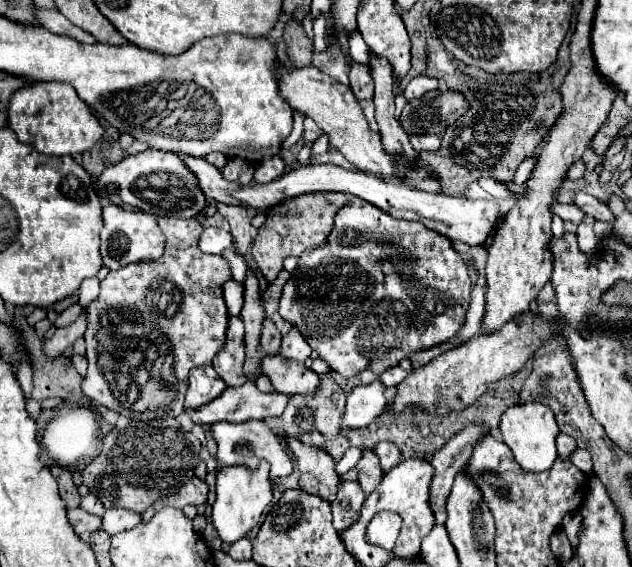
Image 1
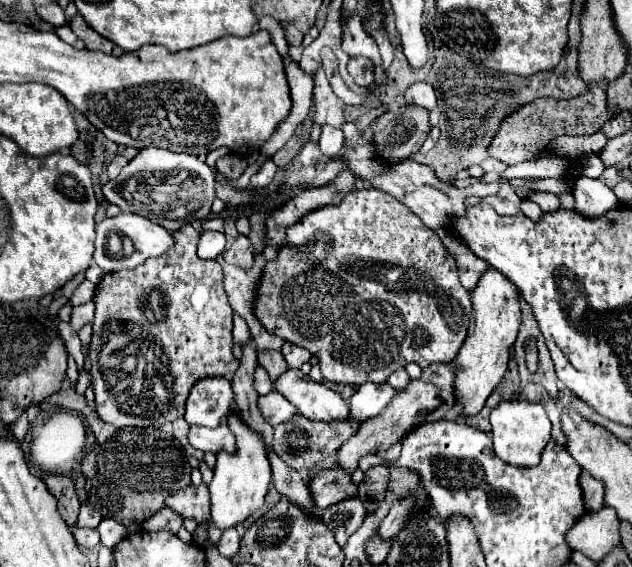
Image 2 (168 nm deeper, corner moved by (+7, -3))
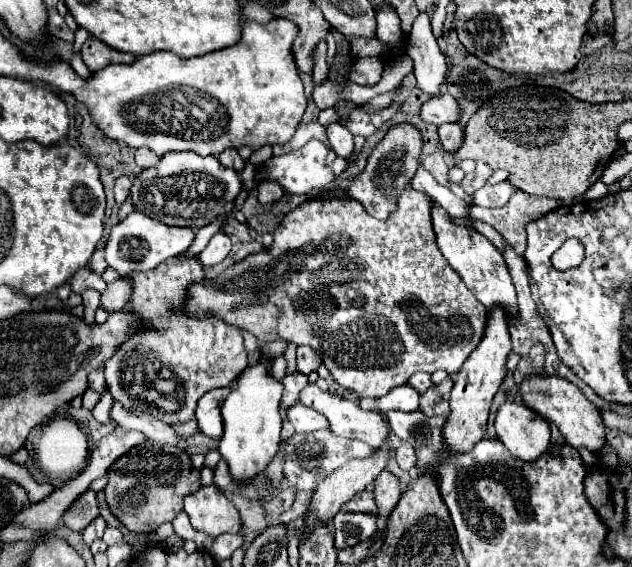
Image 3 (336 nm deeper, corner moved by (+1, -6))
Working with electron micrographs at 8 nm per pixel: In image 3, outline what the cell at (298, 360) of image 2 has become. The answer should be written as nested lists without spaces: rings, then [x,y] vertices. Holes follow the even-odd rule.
[[[307,345],[297,347],[297,371],[309,375],[311,371],[317,371],[317,367],[321,365],[321,357]]]

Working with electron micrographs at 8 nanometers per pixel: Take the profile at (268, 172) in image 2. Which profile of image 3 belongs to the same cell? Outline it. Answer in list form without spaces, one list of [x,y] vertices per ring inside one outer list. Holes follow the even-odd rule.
[[[263,181],[261,185],[257,185],[257,199],[261,205],[269,205],[269,203],[277,203],[283,197],[283,189],[277,187],[277,183],[273,181]]]

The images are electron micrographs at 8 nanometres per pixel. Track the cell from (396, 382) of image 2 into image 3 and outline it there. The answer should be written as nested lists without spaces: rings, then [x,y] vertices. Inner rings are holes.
[[[417,373],[417,375],[413,375],[413,377],[409,379],[409,385],[411,385],[413,389],[417,389],[419,393],[423,393],[423,391],[427,391],[427,389],[433,385],[433,381],[431,381],[431,375],[429,375],[429,373]]]

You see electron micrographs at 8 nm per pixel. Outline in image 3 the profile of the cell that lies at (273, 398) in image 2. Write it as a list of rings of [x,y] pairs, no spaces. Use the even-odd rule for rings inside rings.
[[[301,403],[293,405],[287,411],[287,421],[295,427],[297,433],[313,433],[319,429],[329,429],[329,421],[321,413],[313,411]]]

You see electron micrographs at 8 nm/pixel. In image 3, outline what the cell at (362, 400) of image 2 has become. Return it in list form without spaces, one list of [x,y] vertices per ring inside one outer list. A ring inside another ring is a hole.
[[[401,385],[395,387],[389,395],[377,399],[377,411],[389,411],[389,409],[399,409],[399,411],[417,411],[419,409],[419,393],[409,387],[409,385]]]

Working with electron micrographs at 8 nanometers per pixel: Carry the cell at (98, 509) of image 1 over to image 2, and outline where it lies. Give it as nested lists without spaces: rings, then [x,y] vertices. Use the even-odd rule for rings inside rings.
[[[87,502],[81,504],[81,512],[79,512],[79,520],[77,526],[87,526],[87,528],[97,528],[101,522],[101,516],[97,510],[93,510]]]

